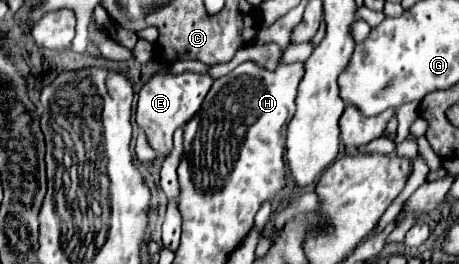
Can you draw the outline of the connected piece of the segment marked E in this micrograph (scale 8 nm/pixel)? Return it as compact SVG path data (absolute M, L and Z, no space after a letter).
M181 73L181 75L157 75L151 77L139 91L137 103L137 125L145 129L147 139L153 149L166 156L173 149L173 135L179 125L185 125L201 107L213 79L201 73Z

